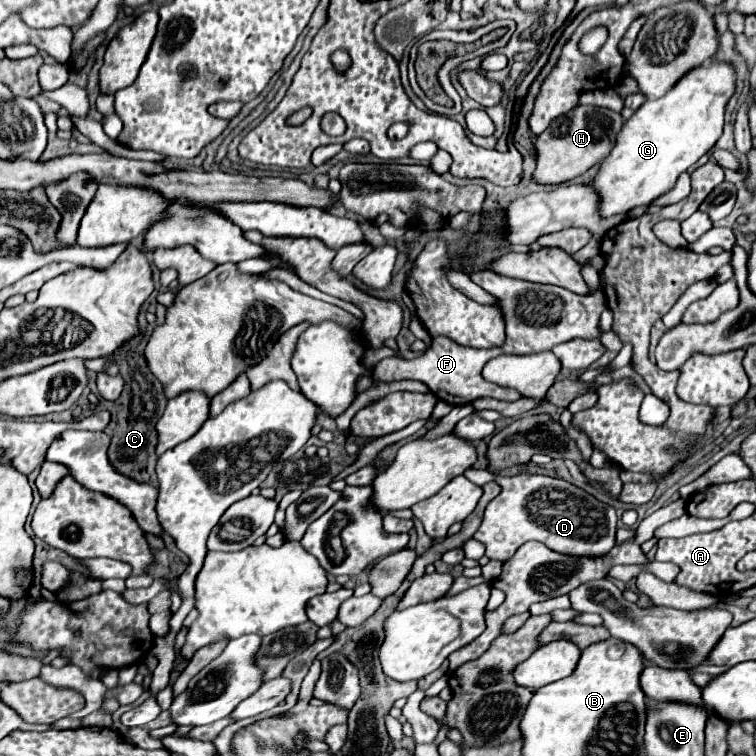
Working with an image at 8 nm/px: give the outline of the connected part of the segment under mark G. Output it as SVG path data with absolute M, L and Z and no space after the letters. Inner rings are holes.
M709 62L705 66L699 66L685 74L671 92L667 92L659 100L647 100L621 128L617 134L615 146L609 152L609 156L599 164L599 172L591 180L591 186L599 194L599 214L603 218L615 216L615 214L627 214L629 210L637 206L649 206L655 198L667 194L677 178L687 172L703 154L707 154L713 144L719 140L723 132L723 116L725 106L735 90L735 72L731 64L725 62Z

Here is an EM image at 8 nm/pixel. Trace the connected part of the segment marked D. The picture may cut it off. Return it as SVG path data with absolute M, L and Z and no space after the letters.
M469 468L465 478L477 486L497 482L501 486L499 496L485 508L481 526L475 532L475 540L485 544L491 560L509 560L517 548L529 540L543 542L547 548L573 554L573 556L603 556L616 544L618 516L613 506L607 506L587 494L585 490L551 476L517 474L517 476L495 476L487 470Z

